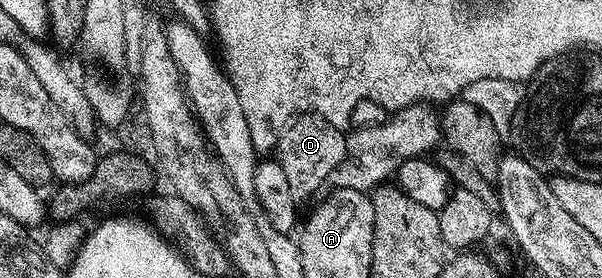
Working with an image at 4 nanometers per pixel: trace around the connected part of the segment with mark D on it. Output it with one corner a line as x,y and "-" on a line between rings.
304,114
294,119
285,130
276,138
276,161
284,168
288,185
292,188
292,196
298,204
304,203
305,198
310,198
323,185
329,183
332,170
345,160
347,135
337,130
332,124
328,124
326,118
320,118
317,114

